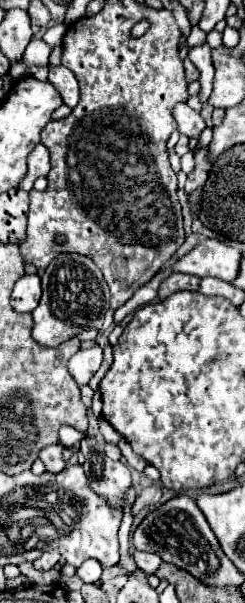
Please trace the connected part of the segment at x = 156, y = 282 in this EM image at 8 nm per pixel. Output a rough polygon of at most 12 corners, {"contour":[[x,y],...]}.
{"contour":[[172,270],[156,274],[144,284],[122,308],[114,314],[114,324],[138,306],[156,300],[156,292],[162,278]]}

